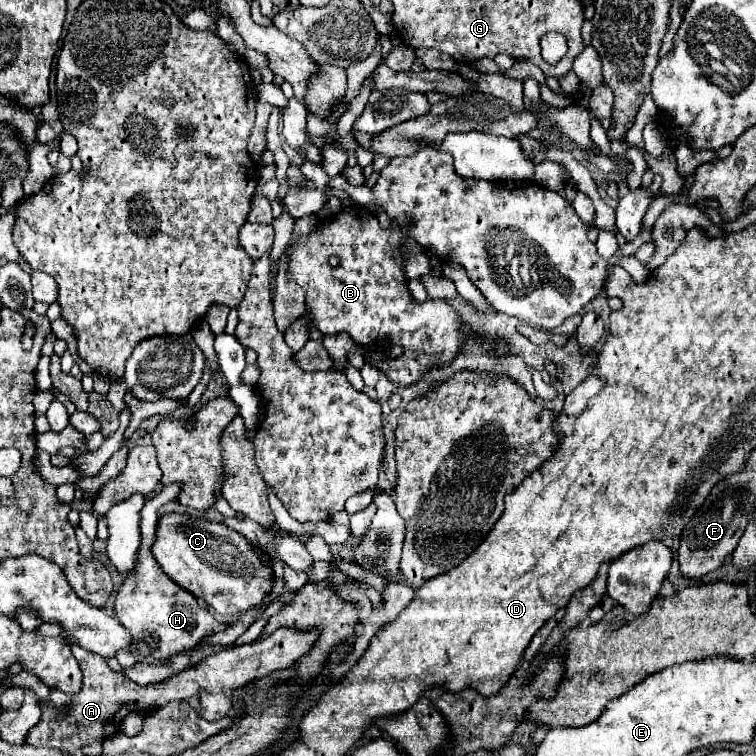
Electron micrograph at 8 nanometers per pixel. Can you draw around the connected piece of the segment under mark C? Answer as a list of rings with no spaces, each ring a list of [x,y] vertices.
[[[184,514],[160,518],[152,554],[180,588],[204,600],[222,616],[234,616],[258,606],[274,584],[272,562],[264,552],[256,550],[240,532],[202,518],[192,520]]]

